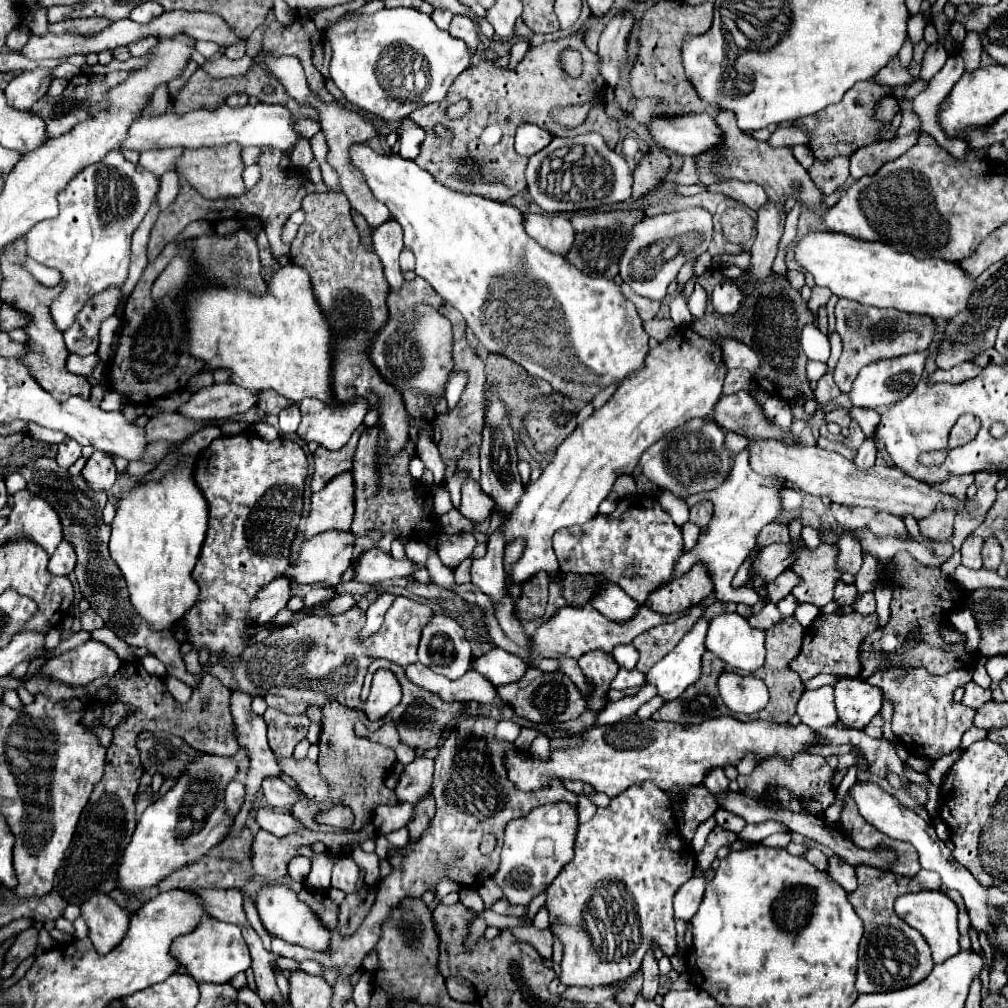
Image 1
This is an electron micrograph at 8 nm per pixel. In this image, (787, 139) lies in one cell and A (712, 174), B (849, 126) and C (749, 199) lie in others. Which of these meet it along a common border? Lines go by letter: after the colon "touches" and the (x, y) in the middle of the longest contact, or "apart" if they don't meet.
A: touches (778, 146)
B: touches (806, 130)
C: apart

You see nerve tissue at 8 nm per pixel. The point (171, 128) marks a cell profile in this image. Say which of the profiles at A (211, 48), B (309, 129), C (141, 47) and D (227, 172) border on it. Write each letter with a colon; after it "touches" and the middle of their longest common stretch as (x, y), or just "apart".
A: apart
B: touches (295, 130)
C: apart
D: touches (214, 146)

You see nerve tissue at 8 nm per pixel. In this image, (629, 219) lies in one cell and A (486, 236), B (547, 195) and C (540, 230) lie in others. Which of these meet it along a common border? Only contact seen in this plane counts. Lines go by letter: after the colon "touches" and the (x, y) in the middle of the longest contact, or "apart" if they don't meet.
A: touches (586, 273)
B: touches (580, 211)
C: touches (574, 236)

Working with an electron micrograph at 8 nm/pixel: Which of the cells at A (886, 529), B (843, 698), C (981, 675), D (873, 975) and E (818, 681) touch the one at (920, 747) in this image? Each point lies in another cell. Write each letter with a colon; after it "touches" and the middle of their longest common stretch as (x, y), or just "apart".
A: apart
B: touches (878, 688)
C: touches (972, 672)
D: apart
E: apart

